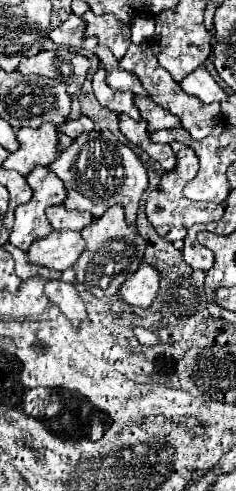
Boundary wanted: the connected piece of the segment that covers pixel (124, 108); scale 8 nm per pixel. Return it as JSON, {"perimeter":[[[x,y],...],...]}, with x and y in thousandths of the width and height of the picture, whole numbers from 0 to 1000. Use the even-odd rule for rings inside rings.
{"perimeter":[[[419,138],[403,147],[403,155],[394,155],[394,187],[403,187],[419,212],[445,216],[445,220],[462,220],[470,228],[487,228],[487,232],[538,232],[564,244],[597,244],[589,224],[564,212],[564,191],[470,183],[453,175],[453,167],[445,167],[445,143],[436,138]]]}

